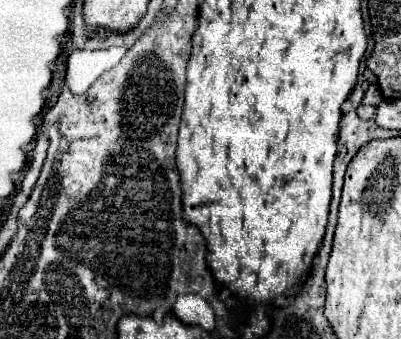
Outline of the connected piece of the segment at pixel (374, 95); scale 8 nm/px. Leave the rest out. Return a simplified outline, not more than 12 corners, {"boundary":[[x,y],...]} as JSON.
{"boundary":[[370,85],[362,103],[378,105],[384,101],[378,85]]}

